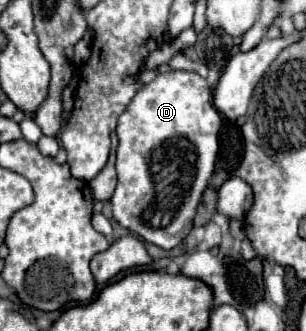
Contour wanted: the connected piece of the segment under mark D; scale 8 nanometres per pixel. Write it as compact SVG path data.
M172 70L166 74L158 74L150 84L146 84L128 104L126 112L118 118L118 186L114 190L114 196L110 198L114 220L130 230L134 236L140 236L146 242L152 242L164 250L178 246L192 230L190 212L194 218L196 206L200 204L202 192L212 176L218 156L220 126L222 116L212 104L212 86L196 72Z

